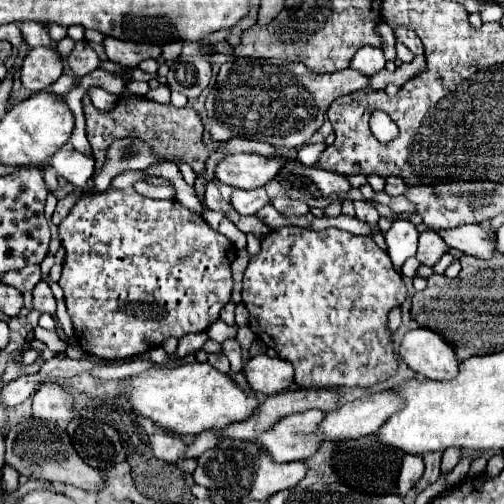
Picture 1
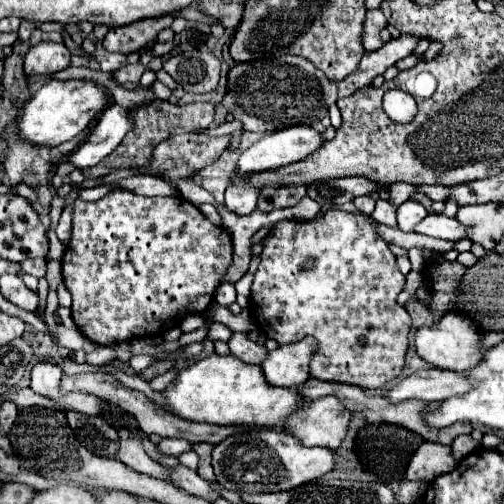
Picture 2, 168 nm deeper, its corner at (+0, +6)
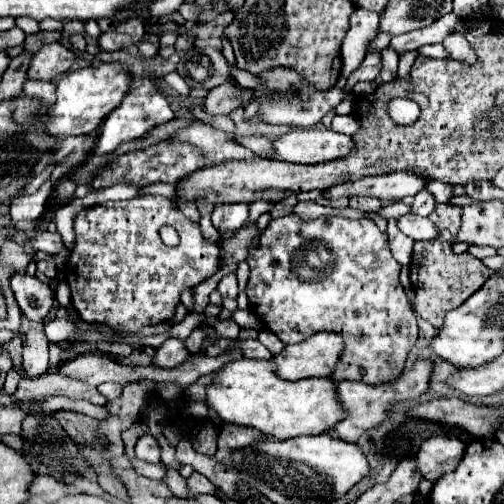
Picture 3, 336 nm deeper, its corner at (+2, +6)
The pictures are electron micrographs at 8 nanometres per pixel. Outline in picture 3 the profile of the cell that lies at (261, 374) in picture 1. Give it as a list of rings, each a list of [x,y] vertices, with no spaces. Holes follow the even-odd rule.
[[[319,332],[299,344],[285,346],[273,356],[277,364],[277,376],[283,380],[303,378],[325,378],[335,368],[343,348],[343,340],[331,332]]]

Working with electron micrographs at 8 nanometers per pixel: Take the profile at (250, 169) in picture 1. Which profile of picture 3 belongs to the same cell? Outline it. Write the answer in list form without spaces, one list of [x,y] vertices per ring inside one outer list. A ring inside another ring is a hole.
[[[293,128],[271,142],[269,156],[273,160],[299,162],[299,164],[319,164],[335,158],[343,158],[353,146],[347,134],[337,134],[333,130],[299,130]]]

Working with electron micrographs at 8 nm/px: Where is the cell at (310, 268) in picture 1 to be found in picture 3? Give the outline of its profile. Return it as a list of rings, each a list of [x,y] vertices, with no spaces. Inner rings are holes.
[[[295,214],[275,218],[259,236],[259,246],[249,252],[247,262],[251,266],[251,278],[245,290],[249,296],[249,308],[283,344],[297,344],[321,330],[335,332],[343,338],[343,352],[329,376],[335,384],[353,380],[377,386],[399,378],[407,354],[417,342],[417,318],[399,282],[401,266],[389,250],[387,234],[379,232],[373,220],[321,216],[303,222]]]

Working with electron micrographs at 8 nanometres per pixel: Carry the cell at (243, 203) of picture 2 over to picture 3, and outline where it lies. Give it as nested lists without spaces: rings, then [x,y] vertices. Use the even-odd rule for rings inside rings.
[[[217,204],[211,220],[217,230],[239,230],[249,218],[249,204]]]

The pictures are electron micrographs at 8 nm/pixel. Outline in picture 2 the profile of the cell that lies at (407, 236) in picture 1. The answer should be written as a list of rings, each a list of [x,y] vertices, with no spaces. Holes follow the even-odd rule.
[[[407,200],[397,208],[397,222],[403,232],[413,232],[417,222],[421,222],[429,212],[415,200]]]

